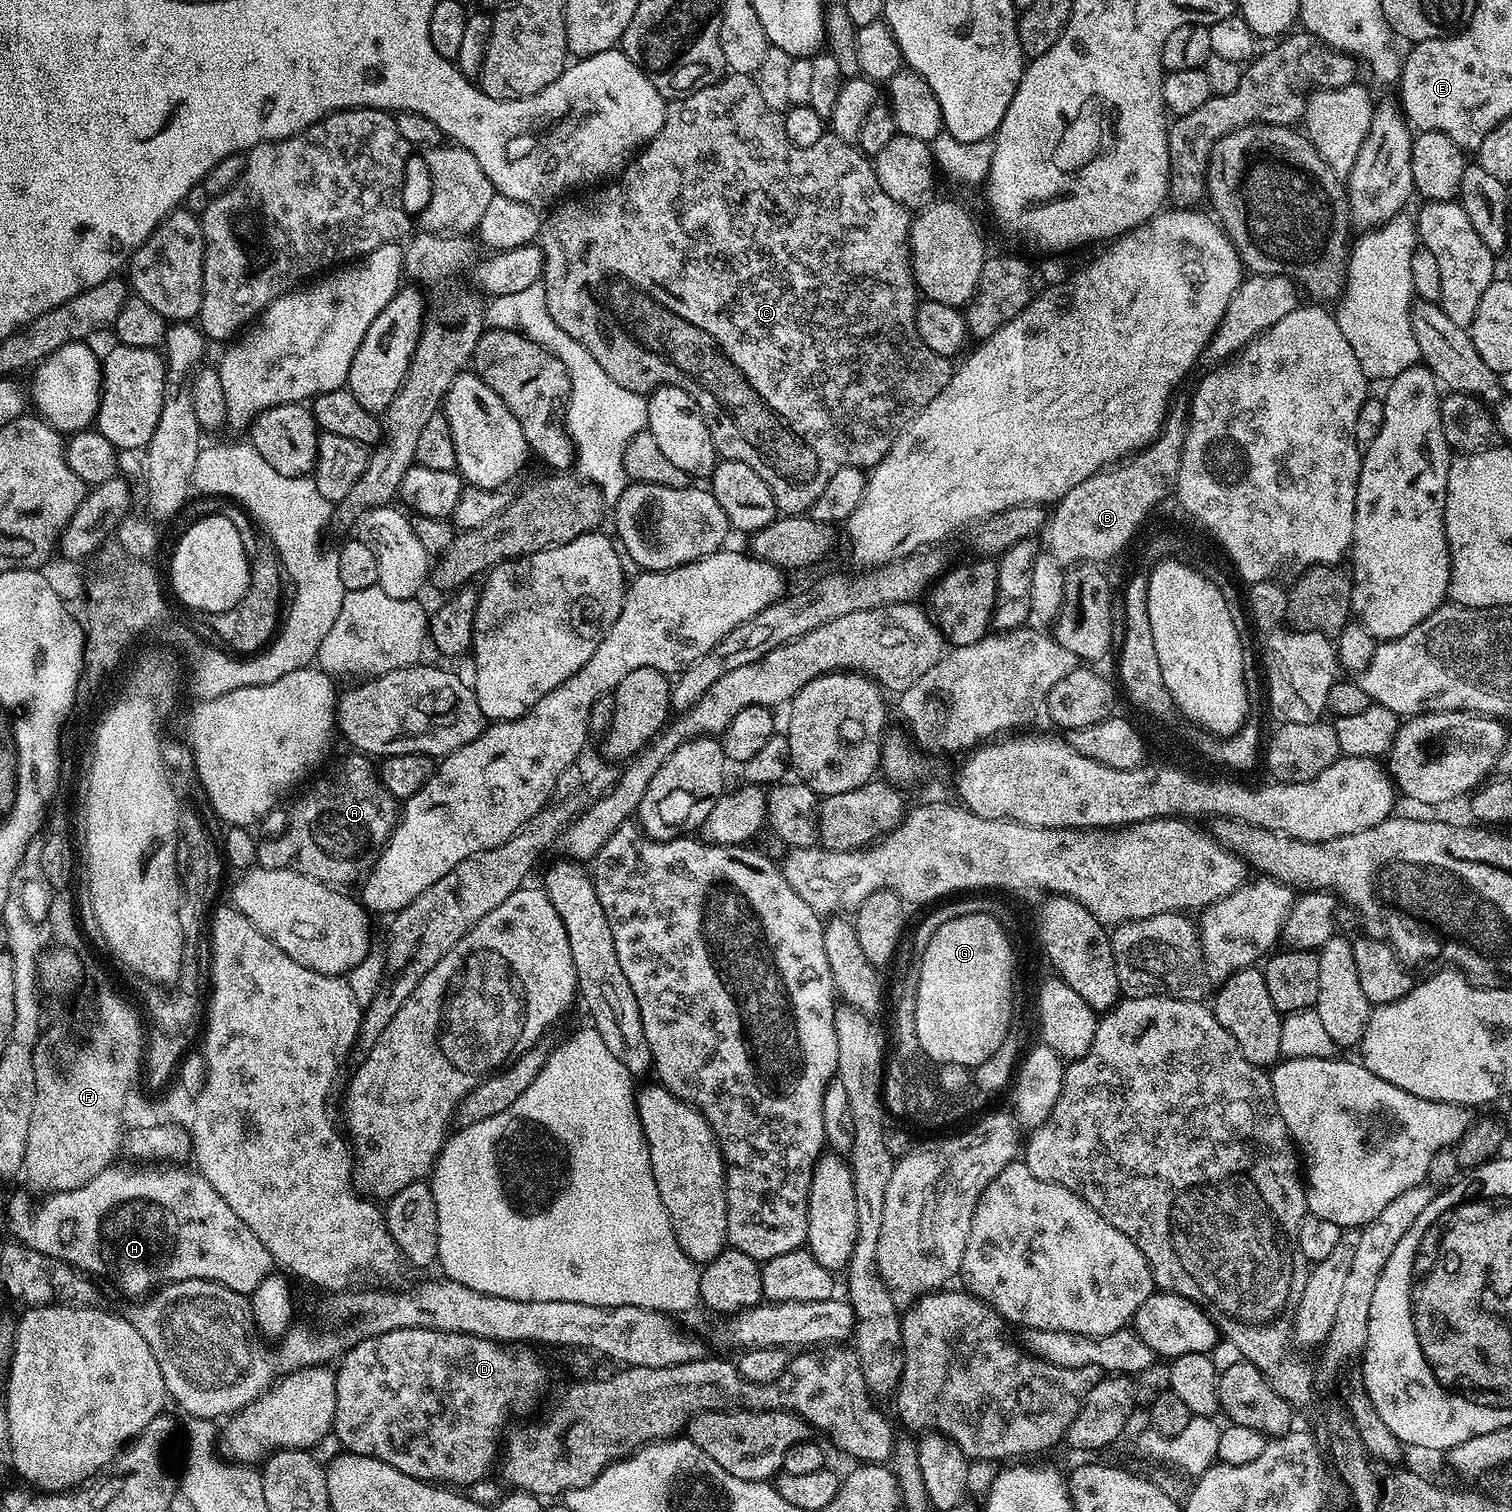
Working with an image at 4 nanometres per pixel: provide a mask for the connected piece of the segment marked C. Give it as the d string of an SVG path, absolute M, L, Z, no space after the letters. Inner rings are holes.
M728 74L710 86L699 88L696 92L690 92L673 99L667 105L664 125L660 133L649 144L644 145L639 155L619 173L618 178L605 183L604 186L605 188L601 192L592 192L589 196L578 197L577 200L565 199L563 202L557 203L551 209L553 212L546 216L546 219L540 225L538 243L544 251L542 283L554 322L558 326L562 326L562 330L566 330L566 334L570 334L570 338L574 338L574 342L582 342L582 346L586 346L586 350L590 350L590 354L594 354L594 358L606 370L606 374L610 374L610 378L614 378L620 386L626 386L628 390L634 390L641 394L651 394L666 384L674 384L678 388L687 390L696 399L696 405L700 408L700 411L710 421L712 441L717 453L725 460L746 462L746 466L750 466L750 470L754 470L770 486L776 498L776 507L781 513L807 513L813 502L822 494L822 490L826 490L826 482L830 482L830 478L834 478L834 474L838 474L838 470L842 470L842 466L853 464L855 468L865 470L875 468L878 461L888 453L890 446L896 441L896 437L904 431L904 427L931 400L938 398L938 394L942 394L946 382L950 382L954 368L949 357L934 354L934 350L930 350L930 346L926 346L926 342L922 342L922 338L916 329L916 310L918 307L916 296L918 297L918 289L915 274L912 272L912 243L910 241L913 213L906 205L899 204L893 198L890 198L885 190L882 190L882 186L879 185L879 180L876 177L873 161L853 141L826 134L822 138L818 138L818 142L814 142L814 146L803 148L794 142L790 142L781 113L770 107L766 98L762 98L756 81L751 75Z

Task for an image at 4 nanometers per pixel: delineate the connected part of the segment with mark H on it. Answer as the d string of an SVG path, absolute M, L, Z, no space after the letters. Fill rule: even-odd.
M140 1162L132 1167L136 1168L113 1166L102 1170L97 1176L90 1178L90 1182L86 1182L82 1186L65 1188L62 1192L47 1193L41 1199L44 1200L41 1204L32 1205L32 1200L28 1196L14 1197L8 1204L9 1230L16 1235L13 1237L23 1244L25 1248L32 1248L36 1252L64 1260L67 1264L72 1265L73 1268L87 1274L89 1277L109 1276L116 1283L116 1288L120 1292L142 1291L144 1288L144 1276L168 1276L164 1278L217 1280L218 1283L225 1284L230 1290L251 1294L258 1282L262 1282L262 1278L273 1271L274 1261L266 1250L266 1246L262 1246L262 1242L258 1242L254 1230L250 1230L250 1226L246 1226L246 1222L242 1222L242 1218L238 1218L238 1214L234 1214L234 1210L230 1210L230 1206L223 1200L222 1194L218 1194L218 1190L214 1190L214 1186L210 1186L210 1182L206 1182L206 1178L201 1176L199 1171L193 1170L191 1167L189 1167L190 1169L184 1168L188 1166L177 1166L172 1162Z

